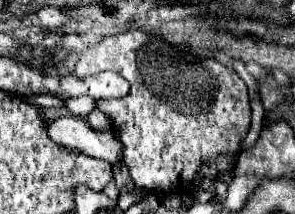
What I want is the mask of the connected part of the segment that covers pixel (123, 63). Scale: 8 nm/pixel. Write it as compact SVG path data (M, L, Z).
M128 31L104 37L94 47L84 49L74 73L78 77L84 77L106 69L120 73L132 85L126 99L98 101L98 109L112 119L112 125L116 125L114 131L118 139L124 143L122 161L128 165L136 187L146 191L182 193L190 187L192 177L200 171L202 165L206 165L208 159L238 151L240 141L244 139L250 127L248 91L246 83L238 77L238 73L222 65L218 59L194 57L184 49L172 47L170 43L146 31Z

